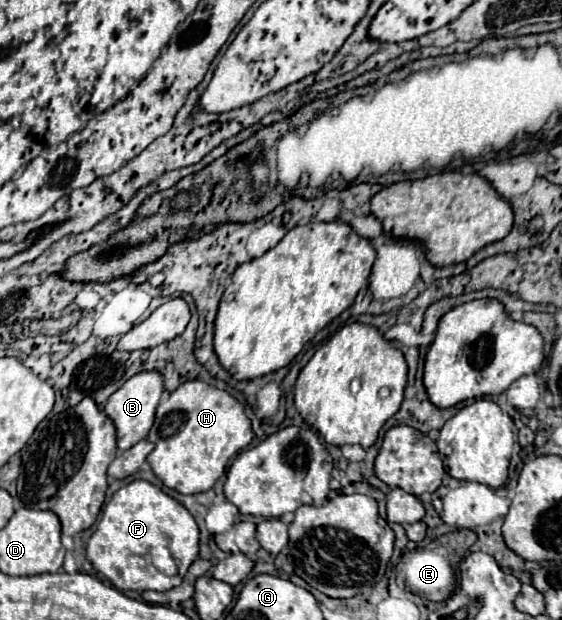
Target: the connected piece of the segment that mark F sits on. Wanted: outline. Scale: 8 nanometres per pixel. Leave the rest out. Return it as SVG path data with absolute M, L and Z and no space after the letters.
M132 481L130 485L118 489L110 503L102 511L102 519L86 543L86 557L92 567L102 573L116 589L122 591L168 591L182 583L192 561L198 559L198 525L190 511L176 499L166 495L162 489L148 481Z

